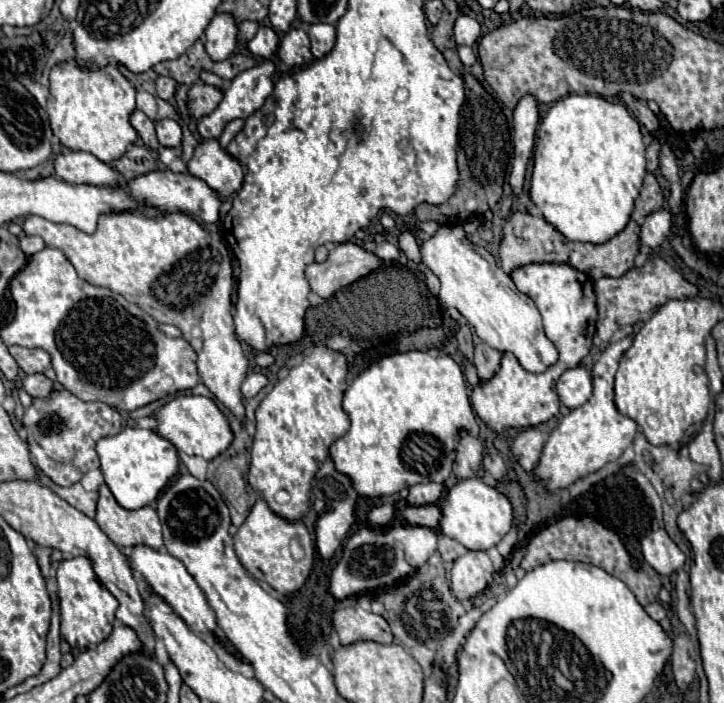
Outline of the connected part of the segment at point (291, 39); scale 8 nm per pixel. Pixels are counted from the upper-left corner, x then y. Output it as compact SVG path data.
M293 28L283 36L283 40L279 44L279 58L291 68L293 66L305 66L313 60L309 36L303 28Z

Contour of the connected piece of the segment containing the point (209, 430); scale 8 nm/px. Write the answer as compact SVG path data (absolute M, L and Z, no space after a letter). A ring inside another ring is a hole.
M177 396L169 404L165 404L155 414L155 418L159 422L157 434L173 442L177 450L189 456L201 456L205 460L213 460L219 454L223 454L233 442L233 432L227 416L217 408L217 404L211 398L205 396Z

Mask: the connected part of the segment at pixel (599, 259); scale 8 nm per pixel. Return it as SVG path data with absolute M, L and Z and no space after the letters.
M647 174L643 180L643 188L635 200L635 210L631 214L629 224L625 226L625 230L621 230L617 236L613 236L609 242L605 244L583 244L583 242L567 242L565 236L561 236L555 228L551 228L551 224L547 224L543 218L535 218L529 216L525 212L515 212L507 224L503 226L503 238L499 244L499 260L501 260L501 268L511 274L515 268L525 266L525 264L533 264L533 262L555 262L555 264L569 264L573 268L577 268L583 274L589 274L593 280L599 280L603 276L623 276L623 272L627 272L629 268L633 268L633 258L639 252L639 228L645 220L645 216L651 212L649 208L659 210L663 206L663 190L657 182L657 178L653 174Z

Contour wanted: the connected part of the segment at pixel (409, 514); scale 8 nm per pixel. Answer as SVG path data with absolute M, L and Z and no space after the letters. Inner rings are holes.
M429 504L429 506L405 506L401 510L401 518L411 526L437 528L439 516L441 516L441 512L435 510L435 504Z

